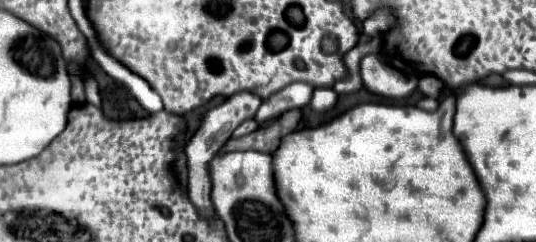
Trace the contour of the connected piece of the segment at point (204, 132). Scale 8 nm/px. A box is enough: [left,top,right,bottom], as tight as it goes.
[185,91,261,179]

